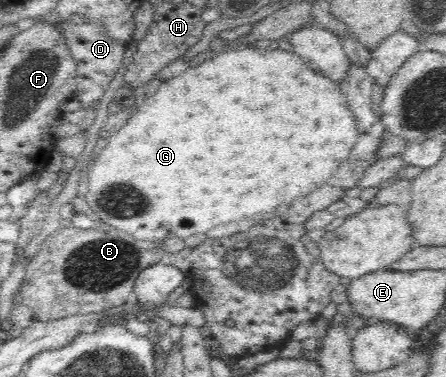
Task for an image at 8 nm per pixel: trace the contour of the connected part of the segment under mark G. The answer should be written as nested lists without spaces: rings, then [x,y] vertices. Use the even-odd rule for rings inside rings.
[[[251,46],[215,54],[214,57],[199,65],[189,66],[183,74],[161,83],[155,94],[145,97],[139,103],[141,110],[135,110],[117,134],[112,133],[102,139],[92,165],[87,168],[89,182],[83,195],[91,206],[91,210],[95,212],[97,223],[107,224],[116,230],[127,232],[138,240],[163,242],[172,237],[187,238],[193,234],[205,234],[219,224],[240,222],[241,218],[251,219],[257,214],[267,214],[281,204],[292,204],[330,180],[338,172],[342,162],[347,160],[347,156],[351,154],[357,142],[359,136],[357,124],[355,124],[353,112],[347,106],[347,96],[343,94],[343,90],[337,86],[337,83],[329,80],[319,71],[315,72],[315,69],[305,66],[303,62],[304,60],[292,50],[267,50]],[[277,72],[281,72],[281,76],[277,76],[275,80],[259,80],[259,78],[267,78],[267,74],[277,74]]]

